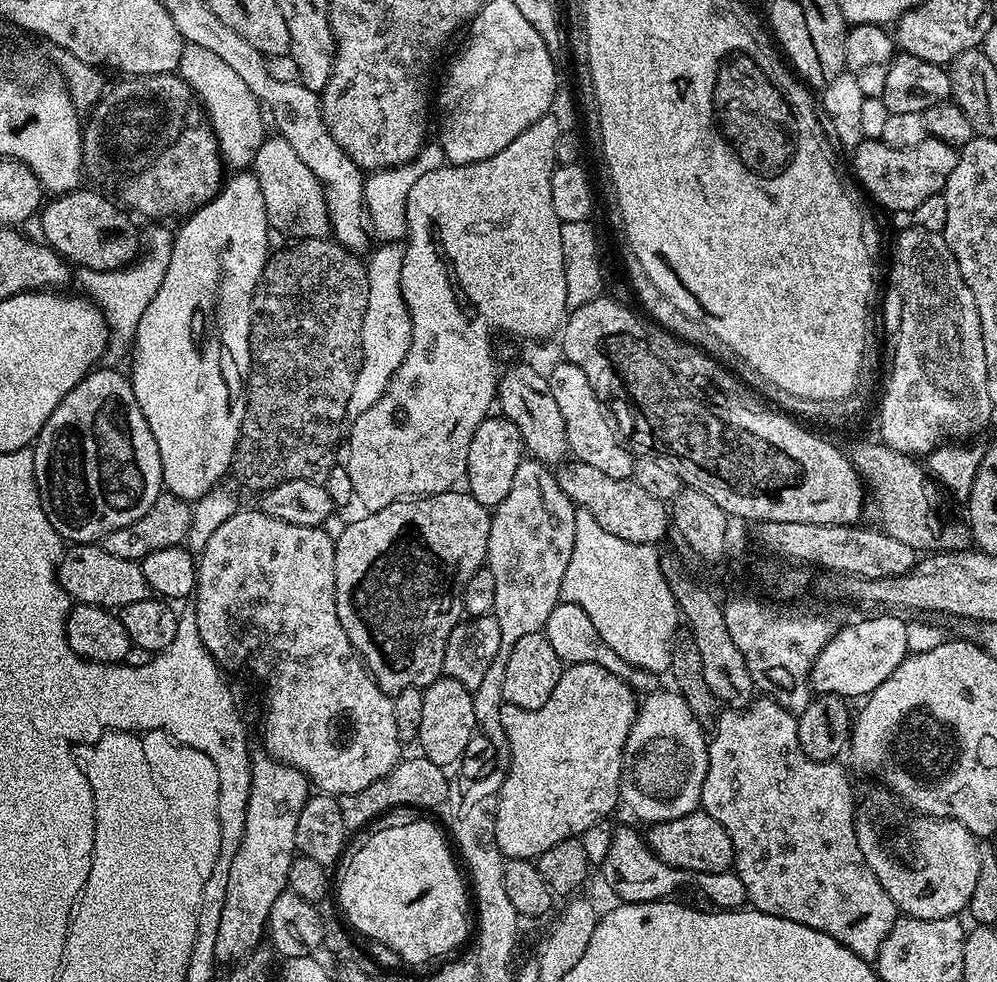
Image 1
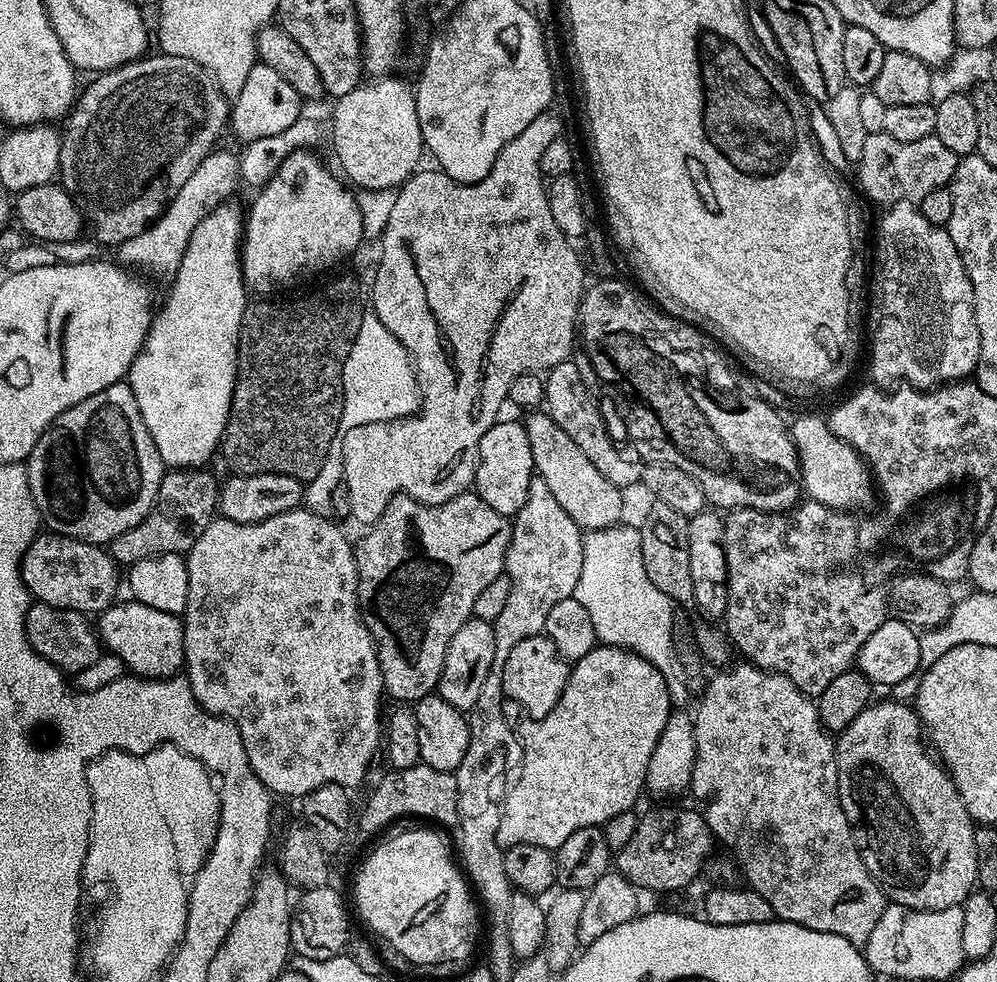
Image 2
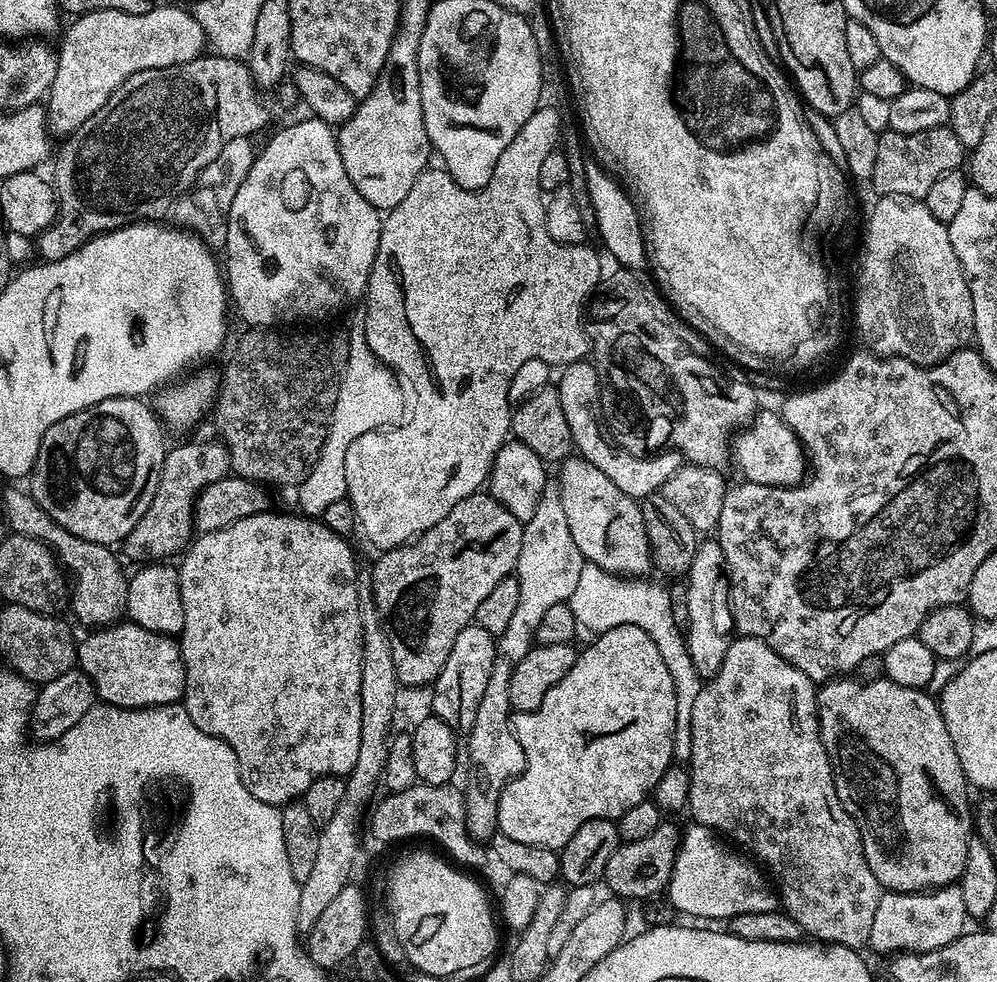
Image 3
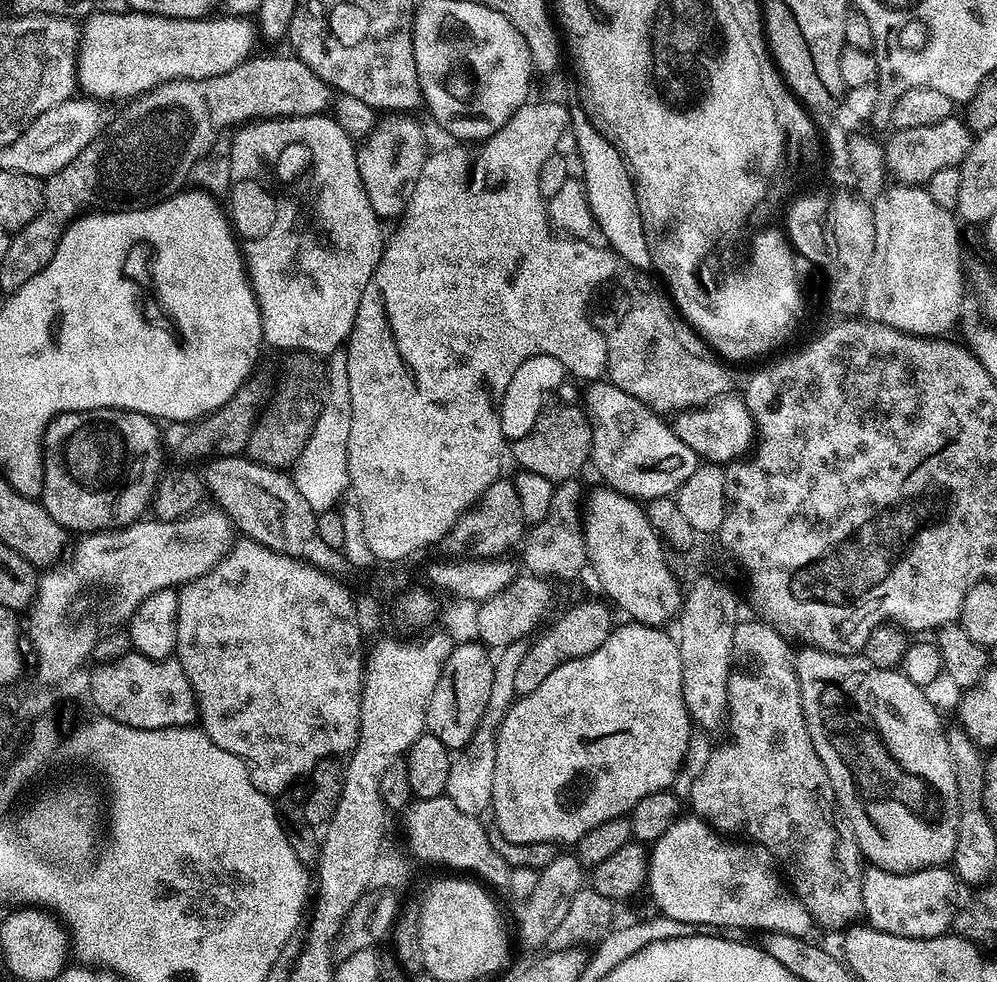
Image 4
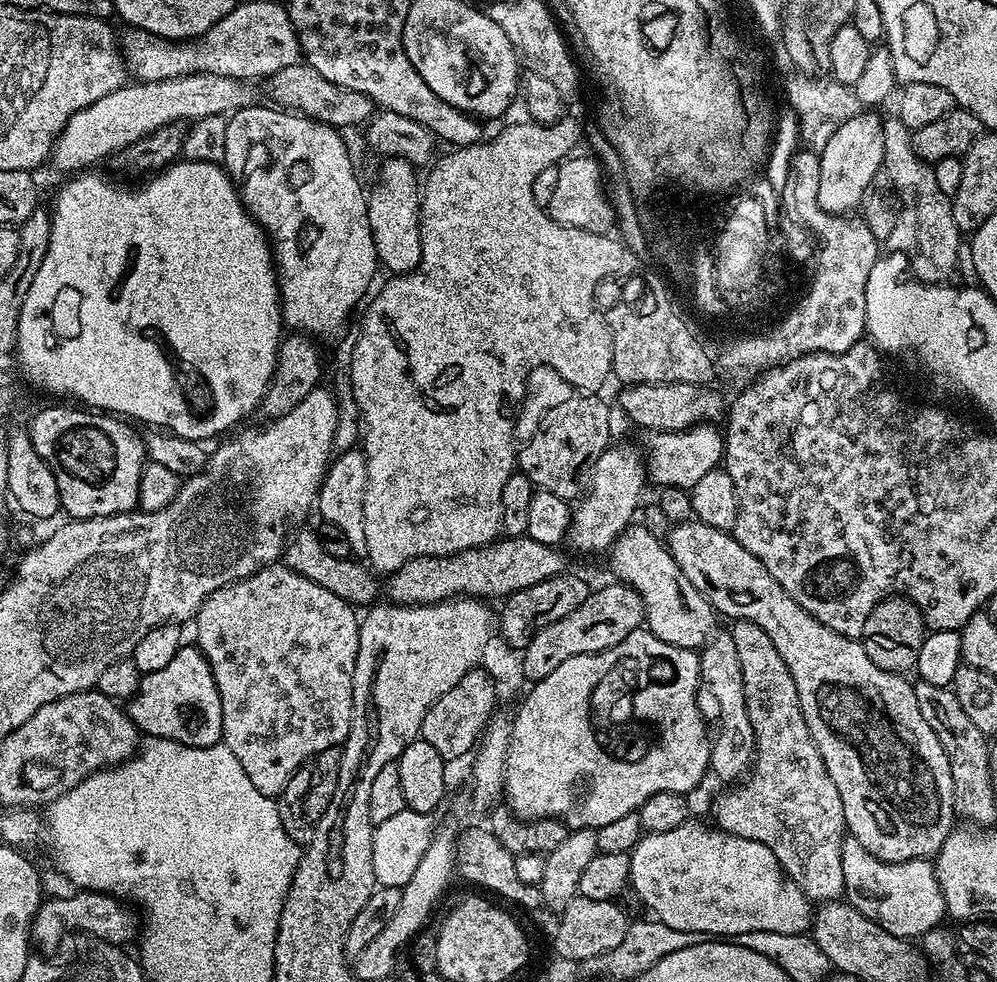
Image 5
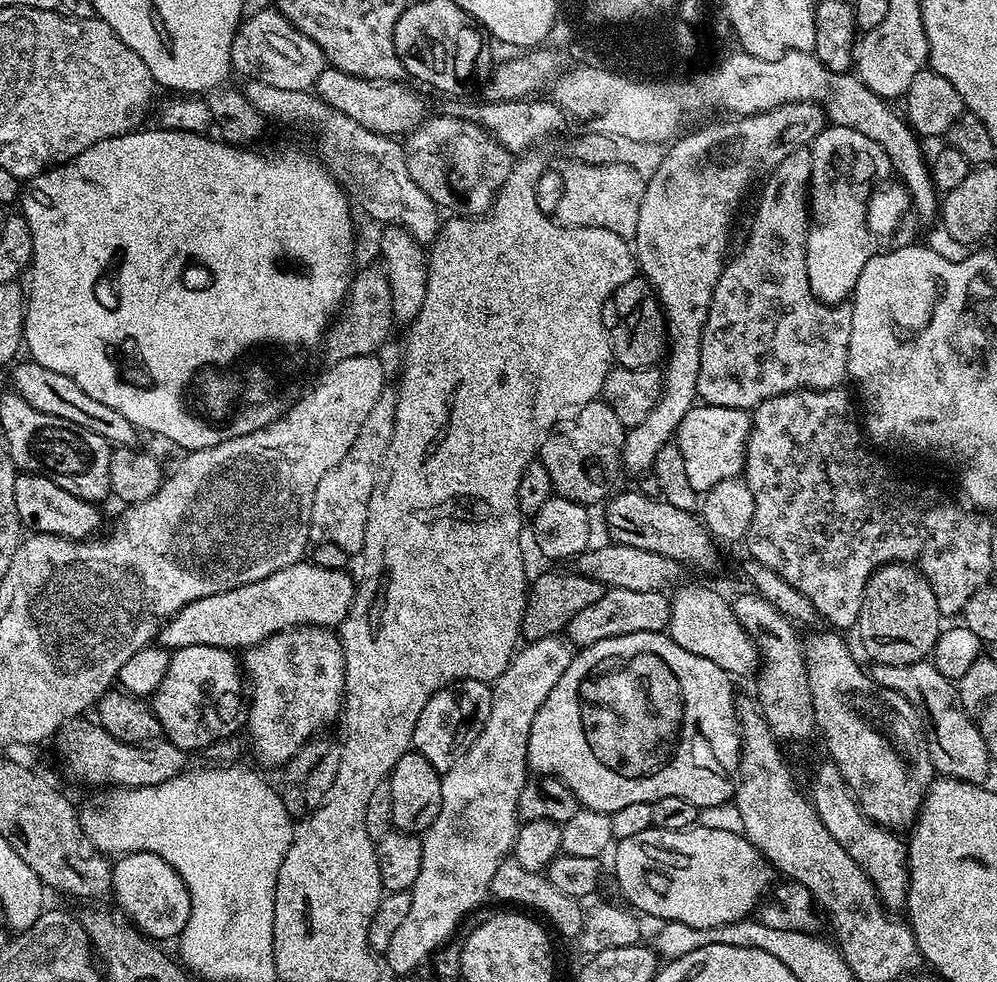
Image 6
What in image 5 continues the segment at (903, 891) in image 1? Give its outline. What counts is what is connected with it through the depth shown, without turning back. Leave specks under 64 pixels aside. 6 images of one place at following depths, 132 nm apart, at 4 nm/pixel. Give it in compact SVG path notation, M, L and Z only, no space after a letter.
M695 518L677 524L671 530L668 540L666 538L666 546L671 556L678 562L679 569L686 574L686 578L690 579L691 584L712 604L713 609L721 617L732 616L733 621L749 620L754 622L754 626L762 626L762 630L766 630L766 634L770 634L770 642L774 642L774 650L778 650L778 654L782 654L782 662L786 662L796 683L802 714L806 718L806 726L810 730L813 742L818 746L818 754L822 754L822 762L826 762L826 770L830 774L830 778L834 778L834 786L838 786L838 798L842 798L844 827L847 835L862 842L862 846L866 846L866 850L870 854L874 854L874 858L885 860L891 864L935 857L940 847L946 842L946 838L954 831L954 825L957 823L955 820L958 820L958 801L954 778L950 774L950 762L946 758L946 750L942 746L942 742L938 742L938 734L934 734L934 730L930 730L930 722L926 722L926 718L922 718L922 710L918 706L915 687L911 683L908 685L904 681L903 675L887 672L874 662L870 662L870 654L866 654L863 643L859 639L838 634L834 630L830 630L830 626L822 626L822 622L818 622L818 618L814 618L809 612L802 610L802 606L798 606L798 602L794 602L794 598L790 598L790 594L786 594L786 590L782 590L782 586L779 586L766 566L762 565L762 562L754 554L746 550L731 533L717 530Z

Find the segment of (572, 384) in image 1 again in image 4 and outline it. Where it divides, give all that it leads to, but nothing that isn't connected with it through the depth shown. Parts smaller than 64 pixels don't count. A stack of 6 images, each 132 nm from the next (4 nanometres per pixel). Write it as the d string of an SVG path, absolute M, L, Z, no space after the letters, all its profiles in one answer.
M601 378L587 385L588 393L584 396L584 404L582 403L582 411L588 417L588 425L592 427L592 455L590 457L591 467L596 467L596 472L601 476L603 483L620 492L623 496L630 496L637 502L647 502L658 498L659 496L672 496L682 486L682 482L686 482L686 478L690 478L690 474L694 474L694 470L698 467L698 458L694 454L694 450L690 450L690 446L686 446L686 442L682 442L682 438L678 438L678 434L667 423L663 424L661 417L653 412L651 408L647 408L645 404L638 398L634 398L626 394L616 384L609 382L607 379Z

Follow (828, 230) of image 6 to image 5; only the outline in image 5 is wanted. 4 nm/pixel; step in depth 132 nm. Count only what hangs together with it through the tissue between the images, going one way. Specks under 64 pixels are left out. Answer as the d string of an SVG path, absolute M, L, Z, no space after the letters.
M862 110L854 118L841 121L826 148L820 152L819 204L829 214L842 216L863 203L871 182L883 167L885 154L884 120L874 110Z

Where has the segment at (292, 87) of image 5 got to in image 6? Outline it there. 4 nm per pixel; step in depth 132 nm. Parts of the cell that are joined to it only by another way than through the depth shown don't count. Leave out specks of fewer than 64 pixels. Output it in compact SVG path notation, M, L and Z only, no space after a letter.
M326 66L322 74L318 74L314 91L322 102L334 106L334 110L342 110L346 118L354 118L358 126L366 126L366 130L374 130L374 134L400 138L424 123L430 112L423 98L406 85L394 80L363 80L354 74Z

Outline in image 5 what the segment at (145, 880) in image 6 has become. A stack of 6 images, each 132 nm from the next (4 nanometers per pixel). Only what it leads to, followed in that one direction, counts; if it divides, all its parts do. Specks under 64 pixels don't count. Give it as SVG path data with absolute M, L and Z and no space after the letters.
M77 891L76 896L60 896L57 900L45 899L36 917L32 919L31 939L36 940L42 947L51 949L59 945L65 936L87 934L96 936L99 940L105 940L111 944L127 945L127 940L135 941L138 936L138 916L131 912L123 899L110 896L106 892Z

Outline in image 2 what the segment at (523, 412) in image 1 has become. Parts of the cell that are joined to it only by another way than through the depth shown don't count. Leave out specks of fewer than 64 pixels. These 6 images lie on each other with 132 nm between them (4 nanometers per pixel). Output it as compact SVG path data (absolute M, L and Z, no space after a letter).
M536 410L525 415L522 423L526 430L526 438L530 438L530 454L534 454L535 475L550 486L556 501L562 510L574 518L581 530L594 528L611 528L619 525L624 516L625 493L614 482L602 478L598 470L590 463L590 458L578 450L578 445L566 435L561 428L549 418L547 411Z

